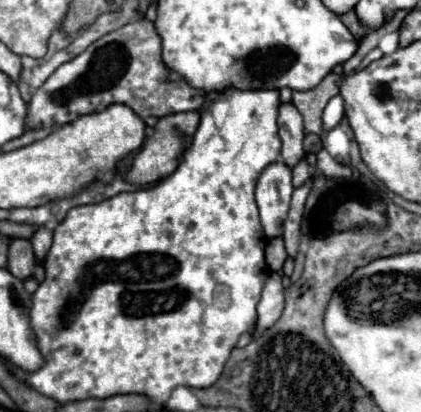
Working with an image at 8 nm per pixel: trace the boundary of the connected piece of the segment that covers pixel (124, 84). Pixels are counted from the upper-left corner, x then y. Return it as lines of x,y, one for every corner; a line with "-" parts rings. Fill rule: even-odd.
145,17
131,21
91,43
75,59
63,63
33,93
25,117
25,129
37,131
45,125
65,125
79,115
103,111
111,103
129,105
141,119
201,109
207,93
191,89
187,81
169,81
167,77
169,69
163,65
161,37
155,33
155,23

